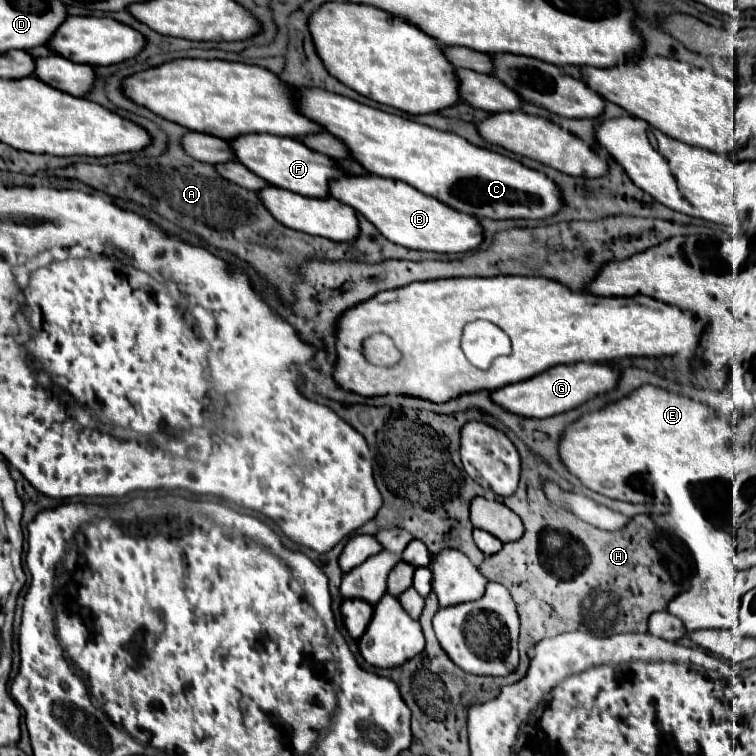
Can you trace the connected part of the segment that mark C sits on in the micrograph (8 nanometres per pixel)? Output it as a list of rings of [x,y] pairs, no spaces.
[[[299,89],[299,111],[327,127],[331,135],[339,137],[343,143],[347,143],[349,151],[353,153],[353,159],[357,159],[369,173],[379,177],[391,177],[397,181],[403,181],[439,201],[445,205],[475,215],[475,217],[489,217],[489,219],[547,219],[559,211],[559,191],[555,191],[555,183],[547,179],[541,171],[529,169],[523,163],[509,159],[507,155],[489,151],[485,147],[477,147],[469,143],[465,137],[441,131],[429,125],[421,125],[417,121],[411,121],[401,115],[385,113],[381,109],[357,103],[349,97],[335,95],[323,89]]]

